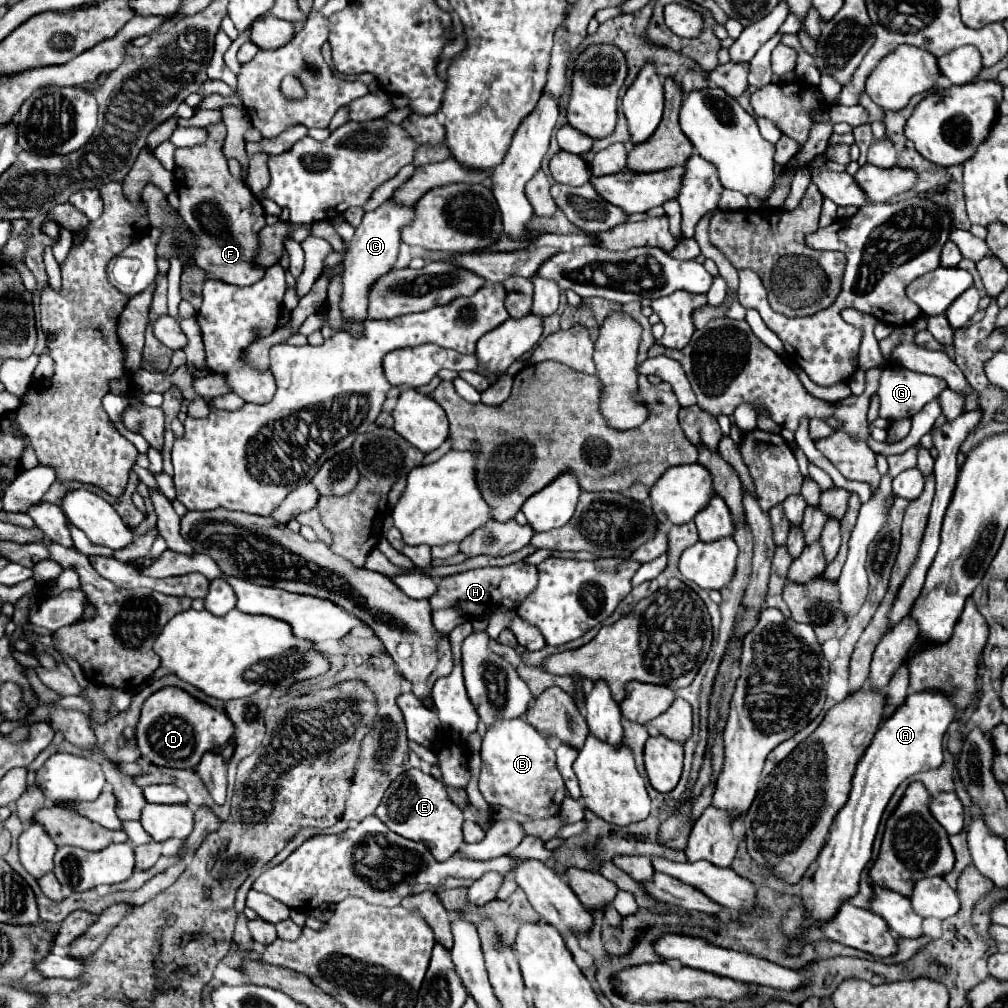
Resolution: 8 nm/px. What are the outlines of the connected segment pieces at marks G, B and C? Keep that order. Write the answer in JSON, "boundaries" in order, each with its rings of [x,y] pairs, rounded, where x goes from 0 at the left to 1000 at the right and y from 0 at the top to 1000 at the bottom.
{"boundaries":[[[[883,360],[873,374],[873,414],[889,420],[905,416],[921,398],[931,394],[938,380],[927,372],[915,372]]],[[[520,711],[494,713],[482,723],[478,733],[478,765],[476,765],[476,787],[488,801],[502,801],[512,807],[528,809],[538,813],[550,809],[562,789],[558,769],[552,763],[550,743],[544,741],[542,731],[534,727]]],[[[389,195],[383,197],[375,207],[361,213],[357,225],[353,227],[351,237],[347,239],[347,247],[341,255],[341,269],[339,269],[341,291],[339,291],[337,303],[339,303],[339,313],[349,318],[347,322],[343,322],[343,328],[347,328],[351,332],[359,328],[359,318],[363,316],[365,287],[375,277],[375,273],[381,273],[389,267],[389,263],[395,255],[397,239],[399,239],[397,237],[399,225],[407,223],[407,219],[411,219],[411,203],[393,201]]]]}

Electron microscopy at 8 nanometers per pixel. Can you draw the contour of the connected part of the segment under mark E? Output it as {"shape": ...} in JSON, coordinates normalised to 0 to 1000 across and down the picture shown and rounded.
{"shape":[[[407,763],[399,767],[395,773],[391,773],[391,777],[387,777],[379,797],[373,803],[373,809],[391,826],[409,834],[423,836],[435,854],[442,854],[444,850],[448,850],[460,836],[458,803],[450,795],[446,795],[442,779],[438,775],[419,767],[417,763]]]}

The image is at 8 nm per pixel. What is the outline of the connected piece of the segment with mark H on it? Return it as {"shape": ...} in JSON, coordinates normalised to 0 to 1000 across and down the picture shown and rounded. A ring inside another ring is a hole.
{"shape":[[[518,555],[502,563],[476,563],[454,570],[438,572],[435,576],[435,586],[425,594],[425,598],[429,606],[454,604],[464,612],[478,612],[488,602],[494,602],[500,594],[506,594],[508,598],[516,600],[526,590],[526,586],[530,586],[530,580],[534,580],[534,564],[532,561],[524,561],[522,555]]]}

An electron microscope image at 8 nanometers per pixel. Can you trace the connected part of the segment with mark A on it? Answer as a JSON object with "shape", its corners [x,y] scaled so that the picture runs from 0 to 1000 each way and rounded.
{"shape":[[[913,686],[899,691],[889,705],[875,715],[859,747],[851,755],[845,773],[845,785],[839,799],[829,809],[821,834],[812,848],[812,860],[806,868],[808,886],[798,894],[804,904],[804,914],[821,914],[829,908],[835,894],[851,884],[853,864],[865,850],[865,836],[871,824],[873,811],[887,789],[889,781],[907,767],[929,763],[935,757],[935,731],[946,715],[950,701],[933,686]]]}

